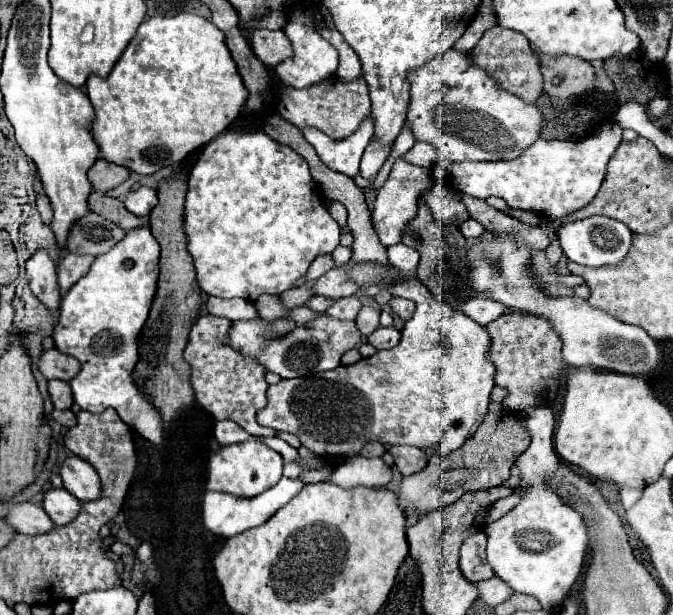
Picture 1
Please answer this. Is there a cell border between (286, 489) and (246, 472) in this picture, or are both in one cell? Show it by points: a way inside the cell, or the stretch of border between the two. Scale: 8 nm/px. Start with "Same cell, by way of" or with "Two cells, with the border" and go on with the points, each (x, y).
Two cells, with the border (207, 490), (218, 490), (219, 492), (234, 494), (238, 497), (257, 497), (260, 493), (266, 492), (270, 487), (277, 485), (283, 476)

